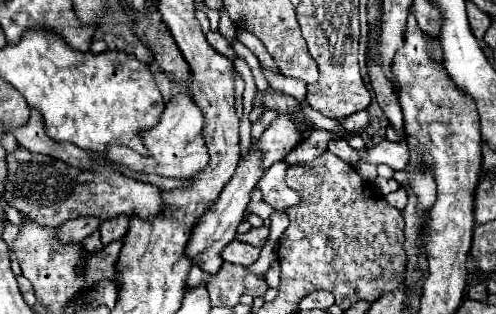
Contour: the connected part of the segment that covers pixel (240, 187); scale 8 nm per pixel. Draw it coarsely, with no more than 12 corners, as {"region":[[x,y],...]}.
{"region":[[251,147],[229,187],[187,243],[187,255],[217,271],[263,175]]}

